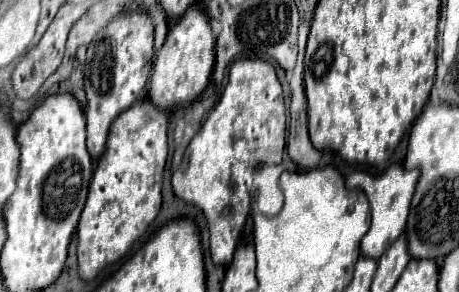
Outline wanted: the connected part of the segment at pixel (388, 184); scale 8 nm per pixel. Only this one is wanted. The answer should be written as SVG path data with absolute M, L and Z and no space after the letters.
M401 164L387 166L379 176L369 176L367 172L361 172L361 170L355 170L353 174L347 176L347 180L345 180L347 188L363 190L371 204L371 216L373 216L371 228L361 240L361 254L365 258L379 260L383 256L383 252L403 234L407 214L409 214L409 204L411 204L415 184L417 184L417 176L419 176L419 170L405 170Z

